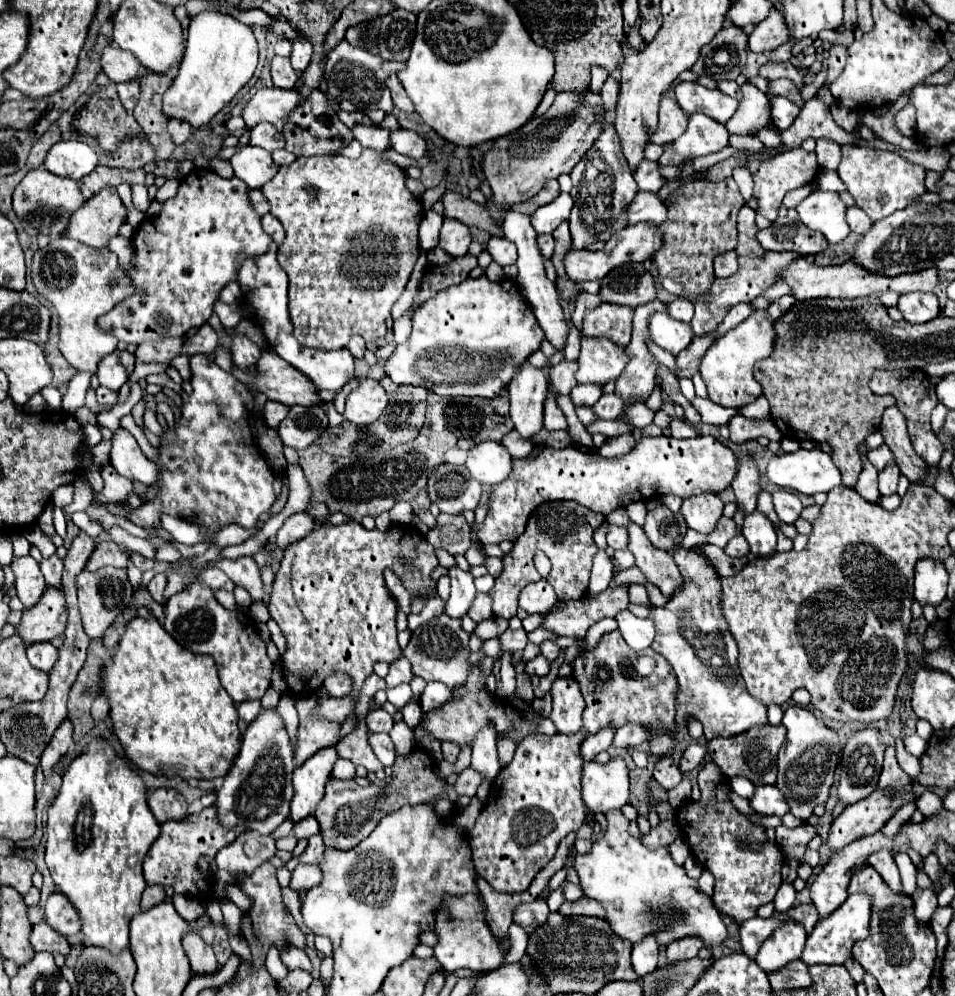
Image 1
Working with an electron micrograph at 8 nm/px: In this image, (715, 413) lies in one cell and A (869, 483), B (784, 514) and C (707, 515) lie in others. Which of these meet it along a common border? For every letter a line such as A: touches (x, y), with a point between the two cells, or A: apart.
A: apart
B: apart
C: apart

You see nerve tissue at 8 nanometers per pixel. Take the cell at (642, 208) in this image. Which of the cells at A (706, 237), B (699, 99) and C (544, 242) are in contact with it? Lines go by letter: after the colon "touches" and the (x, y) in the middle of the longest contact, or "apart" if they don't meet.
A: touches (666, 213)
B: apart
C: apart

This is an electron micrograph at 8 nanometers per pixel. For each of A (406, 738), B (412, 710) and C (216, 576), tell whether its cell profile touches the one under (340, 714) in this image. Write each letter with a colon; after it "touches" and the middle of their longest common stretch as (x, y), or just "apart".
A: apart
B: apart
C: apart

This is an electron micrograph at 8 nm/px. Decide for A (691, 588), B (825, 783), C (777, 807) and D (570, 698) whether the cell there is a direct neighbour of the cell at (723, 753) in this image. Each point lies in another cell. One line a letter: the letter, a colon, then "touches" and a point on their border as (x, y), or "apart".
A: touches (738, 733)
B: touches (778, 752)
C: touches (765, 784)
D: apart

